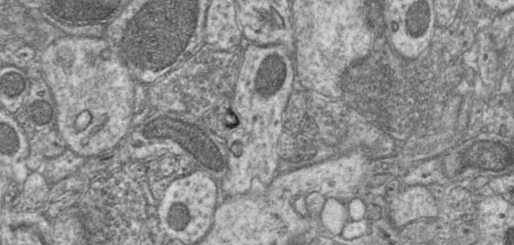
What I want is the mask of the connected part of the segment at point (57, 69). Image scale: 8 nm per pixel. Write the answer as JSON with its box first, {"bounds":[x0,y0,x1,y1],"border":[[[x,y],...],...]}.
{"bounds":[37,35,135,158],"border":[[[63,35],[37,55],[56,105],[55,129],[67,148],[90,158],[110,151],[131,130],[135,79],[105,37]]]}

